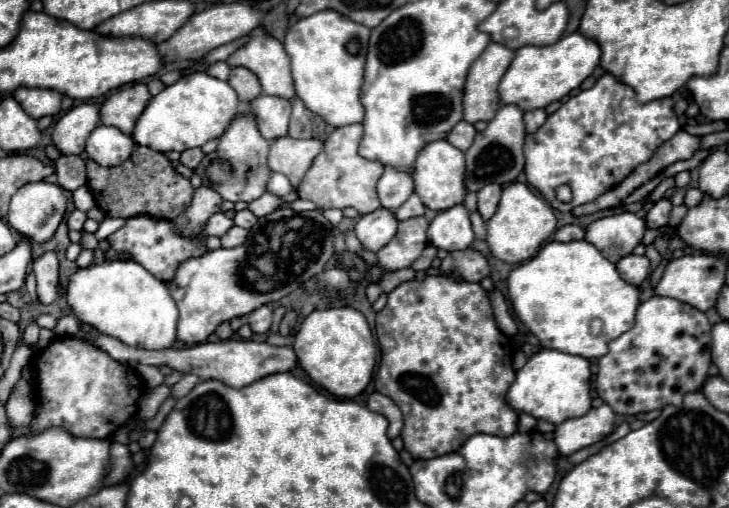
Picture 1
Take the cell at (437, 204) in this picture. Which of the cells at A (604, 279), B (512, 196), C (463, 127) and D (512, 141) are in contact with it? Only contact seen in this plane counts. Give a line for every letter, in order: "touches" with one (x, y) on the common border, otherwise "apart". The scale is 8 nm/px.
A: apart
B: apart
C: touches (454, 145)
D: touches (464, 172)

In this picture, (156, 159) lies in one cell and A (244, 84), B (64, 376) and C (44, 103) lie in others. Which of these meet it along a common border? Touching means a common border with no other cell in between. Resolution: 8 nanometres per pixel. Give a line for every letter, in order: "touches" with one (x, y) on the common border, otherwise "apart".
A: apart
B: apart
C: apart

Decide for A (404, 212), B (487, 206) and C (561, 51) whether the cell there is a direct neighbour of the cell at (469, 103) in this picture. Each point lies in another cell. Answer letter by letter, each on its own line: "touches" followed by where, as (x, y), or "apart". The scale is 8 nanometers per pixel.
A: apart
B: apart
C: touches (502, 77)

